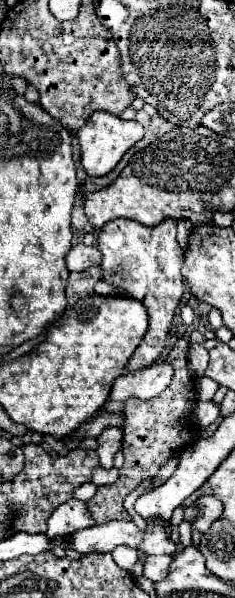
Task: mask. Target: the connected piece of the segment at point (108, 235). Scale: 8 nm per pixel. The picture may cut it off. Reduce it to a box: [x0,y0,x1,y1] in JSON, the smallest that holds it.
[97,218,185,370]

